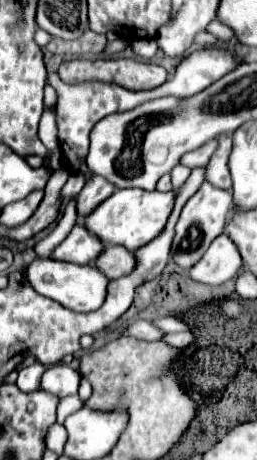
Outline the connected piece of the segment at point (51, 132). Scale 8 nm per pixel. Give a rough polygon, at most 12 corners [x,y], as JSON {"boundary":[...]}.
{"boundary":[[45,108],[39,122],[41,142],[59,146],[55,108]]}

